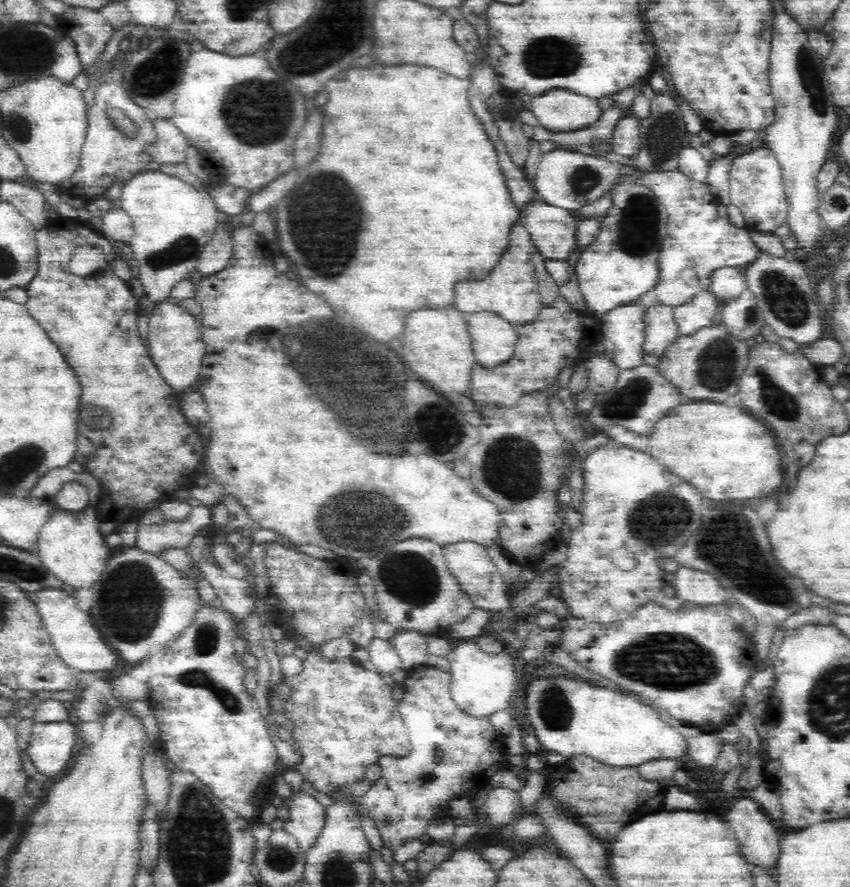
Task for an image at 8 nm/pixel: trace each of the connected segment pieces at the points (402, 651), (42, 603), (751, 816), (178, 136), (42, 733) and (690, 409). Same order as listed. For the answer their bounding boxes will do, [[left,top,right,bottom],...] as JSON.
[[392,628,432,671],[26,586,118,672],[726,797,780,865],[146,119,188,164],[26,720,77,776],[650,402,782,500]]

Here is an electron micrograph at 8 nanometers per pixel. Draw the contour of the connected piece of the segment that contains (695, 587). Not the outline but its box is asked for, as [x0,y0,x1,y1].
[673,566,730,606]

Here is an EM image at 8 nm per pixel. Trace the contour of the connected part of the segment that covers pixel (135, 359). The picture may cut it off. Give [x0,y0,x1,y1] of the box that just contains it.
[24,221,205,520]

